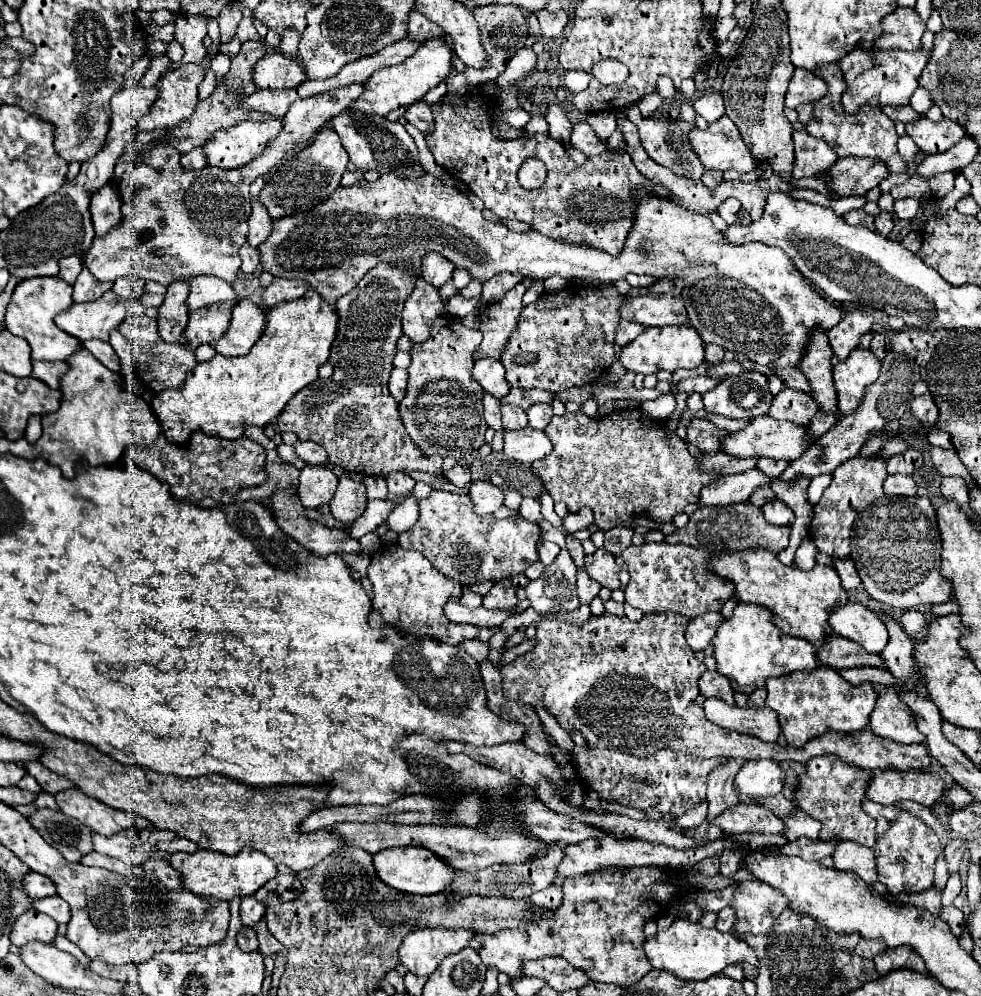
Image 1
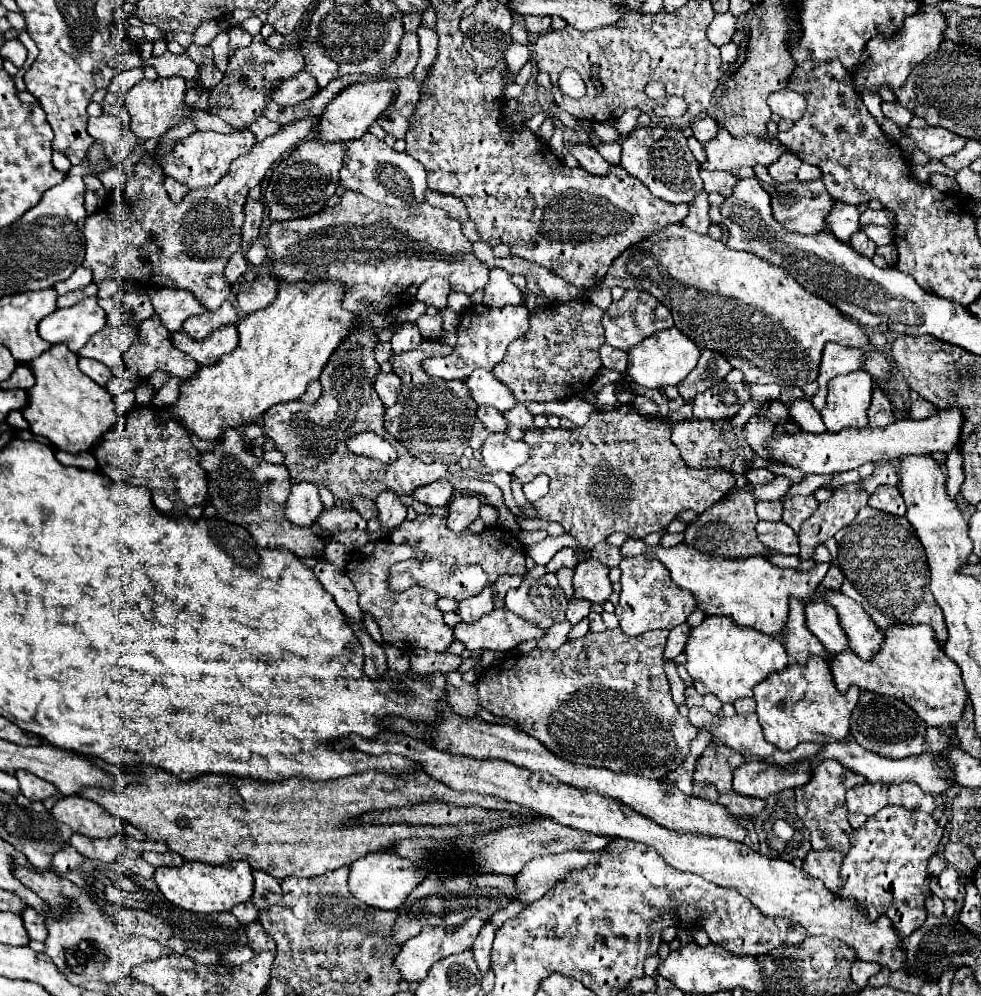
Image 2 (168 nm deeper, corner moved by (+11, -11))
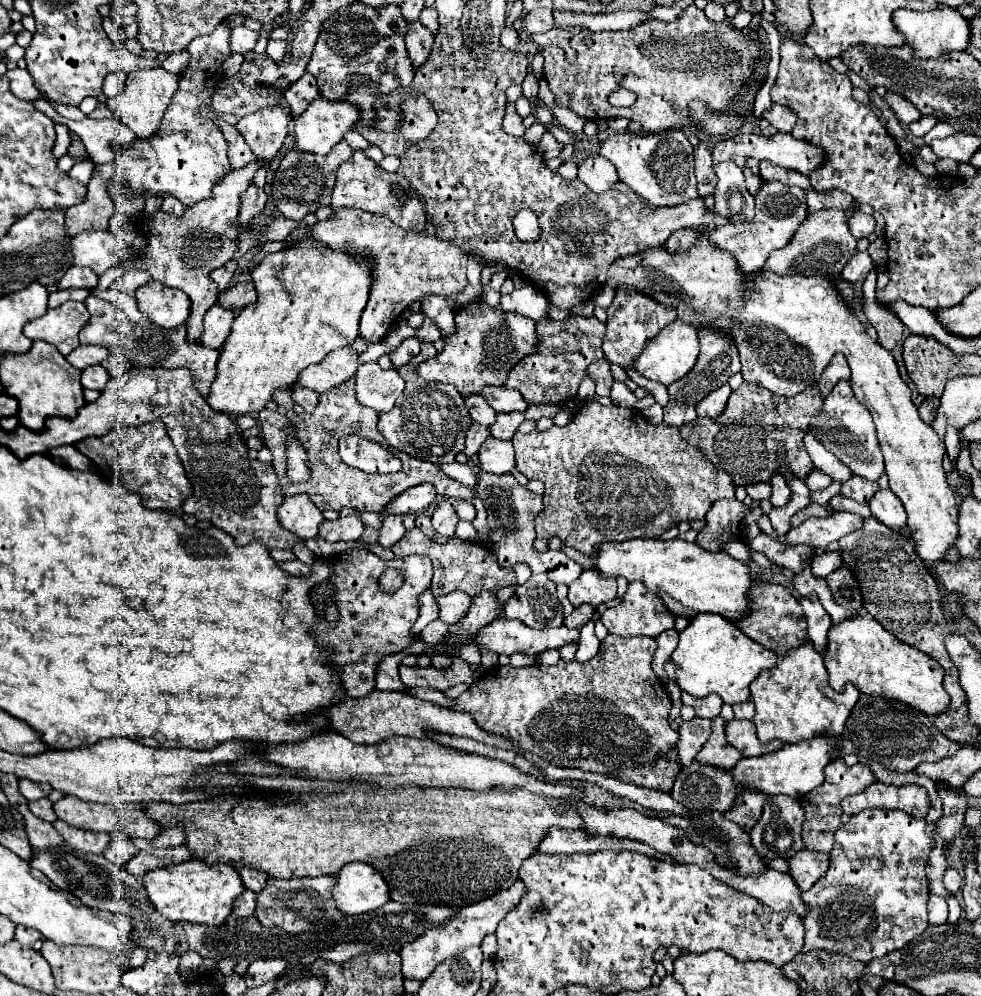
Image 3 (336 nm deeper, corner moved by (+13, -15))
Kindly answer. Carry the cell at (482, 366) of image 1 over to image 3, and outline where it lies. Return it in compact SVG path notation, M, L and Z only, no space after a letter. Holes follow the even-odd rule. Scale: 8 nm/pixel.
M485 386L481 396L487 400L487 404L495 410L495 412L501 412L501 414L507 414L507 412L525 412L527 410L527 402L523 400L523 396L519 396L519 392L515 390L509 390L509 388L495 388L495 386Z

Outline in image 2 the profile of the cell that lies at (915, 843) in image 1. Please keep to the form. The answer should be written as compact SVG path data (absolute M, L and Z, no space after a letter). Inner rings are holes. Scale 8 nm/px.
M897 806L883 808L853 832L851 850L845 854L841 866L841 876L847 884L837 894L865 904L871 920L881 914L889 916L897 934L903 938L909 936L927 918L923 906L931 894L927 862L937 852L941 836L943 828L931 814L909 812Z

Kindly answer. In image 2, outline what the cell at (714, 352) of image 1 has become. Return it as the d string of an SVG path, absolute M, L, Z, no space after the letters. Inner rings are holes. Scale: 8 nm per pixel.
M701 350L699 364L689 372L689 376L683 382L679 382L677 390L685 402L691 402L697 394L721 382L729 370L731 370L731 364L723 360L721 354L711 352L711 350Z

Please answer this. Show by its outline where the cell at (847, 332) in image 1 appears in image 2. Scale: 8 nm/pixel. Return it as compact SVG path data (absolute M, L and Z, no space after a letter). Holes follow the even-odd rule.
M837 342L825 344L823 358L821 358L821 368L819 368L819 392L813 398L815 410L825 408L825 396L827 396L827 382L835 376L843 376L849 372L855 372L861 368L863 352L859 348L845 348Z

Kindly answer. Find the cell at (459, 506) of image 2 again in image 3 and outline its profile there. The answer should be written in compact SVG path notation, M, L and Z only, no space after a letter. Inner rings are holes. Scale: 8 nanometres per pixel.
M439 500L433 510L431 522L433 522L433 528L437 534L451 538L451 536L455 536L455 526L459 522L459 516L455 514L455 508L451 506L449 500Z

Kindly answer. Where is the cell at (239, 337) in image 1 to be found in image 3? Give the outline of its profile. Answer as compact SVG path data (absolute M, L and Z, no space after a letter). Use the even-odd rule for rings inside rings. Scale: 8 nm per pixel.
M89 296L85 300L85 306L91 314L89 324L85 324L83 332L79 332L79 342L81 344L97 344L97 346L105 346L115 352L121 352L123 358L127 358L133 366L139 368L187 368L195 380L195 388L199 390L201 396L207 398L209 394L209 386L215 380L215 364L219 358L217 350L205 348L205 346L195 346L195 344L187 344L185 342L185 328L173 328L173 330L165 330L159 328L155 324L145 324L145 326L135 326L123 310L119 310L115 304L107 302L107 300L99 300Z

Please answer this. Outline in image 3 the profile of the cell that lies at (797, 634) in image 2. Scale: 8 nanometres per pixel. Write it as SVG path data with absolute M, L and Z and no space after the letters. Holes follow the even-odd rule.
M755 580L747 598L751 600L751 612L747 612L747 620L739 620L739 624L735 624L741 632L745 632L745 636L773 650L779 656L803 644L803 640L807 638L807 622L801 604L793 598L793 594L785 586L767 580Z

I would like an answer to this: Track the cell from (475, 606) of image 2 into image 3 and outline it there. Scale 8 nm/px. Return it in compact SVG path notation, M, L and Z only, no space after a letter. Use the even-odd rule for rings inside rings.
M451 592L445 596L437 596L435 602L439 606L439 620L455 624L467 614L471 606L471 596L467 596L465 592Z

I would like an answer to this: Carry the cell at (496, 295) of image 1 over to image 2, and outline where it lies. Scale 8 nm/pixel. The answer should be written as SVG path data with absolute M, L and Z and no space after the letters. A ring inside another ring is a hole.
M493 268L491 270L491 280L485 286L485 298L483 304L485 306L507 306L507 304L515 304L519 306L523 302L523 294L521 290L511 282L511 274L503 268Z

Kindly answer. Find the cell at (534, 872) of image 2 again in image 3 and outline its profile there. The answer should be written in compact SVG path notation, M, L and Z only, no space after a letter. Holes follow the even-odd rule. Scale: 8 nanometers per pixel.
M517 880L509 890L503 890L503 892L497 892L493 894L491 898L485 898L481 902L475 902L475 904L469 904L469 906L463 906L455 916L451 916L445 924L441 926L435 926L435 928L429 928L425 934L421 934L419 938L415 938L413 942L407 942L403 944L403 948L399 950L401 954L401 970L403 970L403 976L405 978L417 978L417 980L425 980L437 964L441 964L443 960L463 952L465 948L469 946L479 946L481 940L487 936L487 934L493 934L499 926L499 922L507 916L507 912L511 912L521 896L525 892L525 884L521 880Z

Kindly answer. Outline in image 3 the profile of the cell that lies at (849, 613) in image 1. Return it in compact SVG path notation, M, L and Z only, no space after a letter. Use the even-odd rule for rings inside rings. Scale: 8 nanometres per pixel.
M803 596L799 602L803 606L803 612L805 612L805 618L807 618L807 624L809 624L807 636L813 642L815 650L821 654L821 652L825 652L827 632L829 632L831 618L827 616L827 612L823 610L823 606L819 604L817 596Z

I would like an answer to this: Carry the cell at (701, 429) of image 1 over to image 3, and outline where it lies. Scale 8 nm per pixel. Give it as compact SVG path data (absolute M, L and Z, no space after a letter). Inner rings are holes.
M743 382L731 392L729 404L731 406L723 410L723 416L717 416L715 420L697 418L681 426L683 440L699 448L715 468L723 468L733 478L735 486L769 482L773 474L783 474L781 464L785 464L795 478L807 478L813 464L803 446L803 436L809 432L809 418L819 414L819 408L823 406L817 384L793 398L783 398L761 386ZM779 444L783 444L783 456L779 456Z

